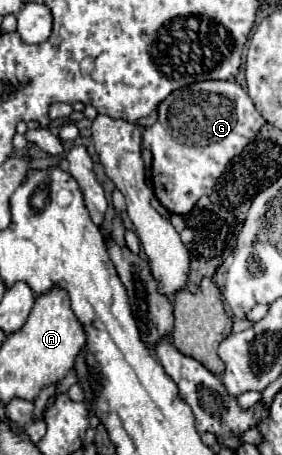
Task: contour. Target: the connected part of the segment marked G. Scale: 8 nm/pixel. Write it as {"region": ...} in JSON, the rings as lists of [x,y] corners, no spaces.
{"region":[[[205,80],[195,82],[187,88],[171,92],[159,104],[159,118],[153,126],[149,126],[143,134],[143,146],[153,154],[151,178],[153,178],[153,192],[157,200],[171,212],[171,214],[187,214],[201,196],[209,196],[227,168],[227,164],[249,144],[257,138],[261,126],[265,126],[265,118],[255,110],[249,94],[245,88],[233,80]]]}

